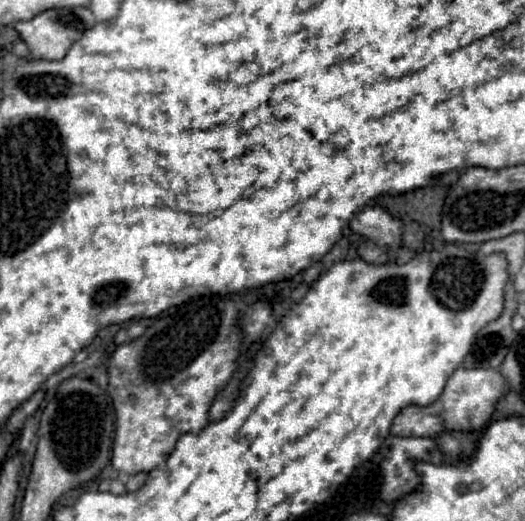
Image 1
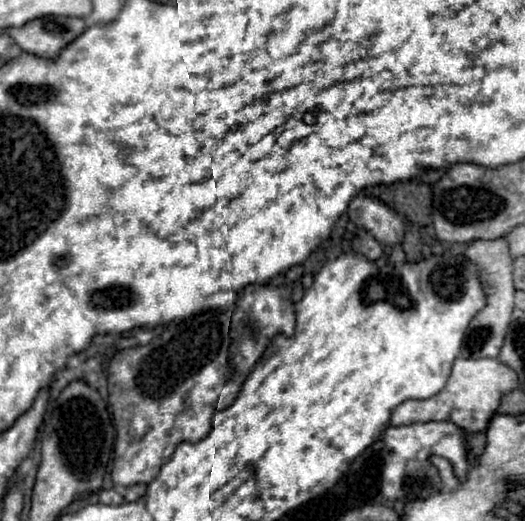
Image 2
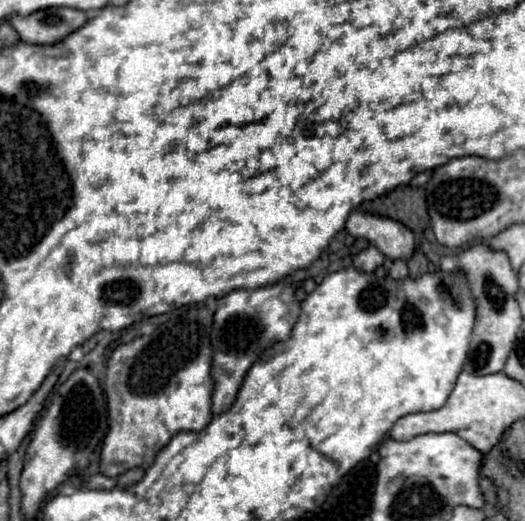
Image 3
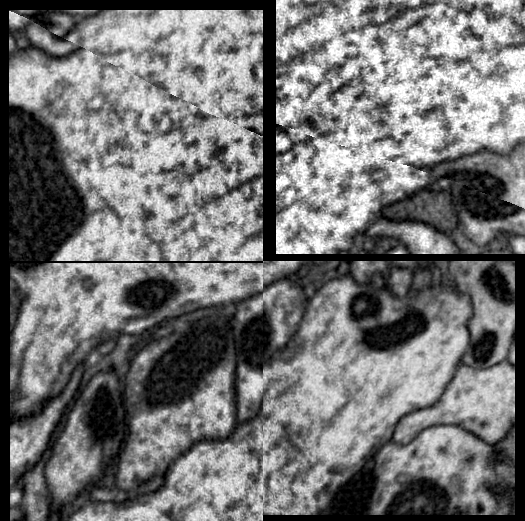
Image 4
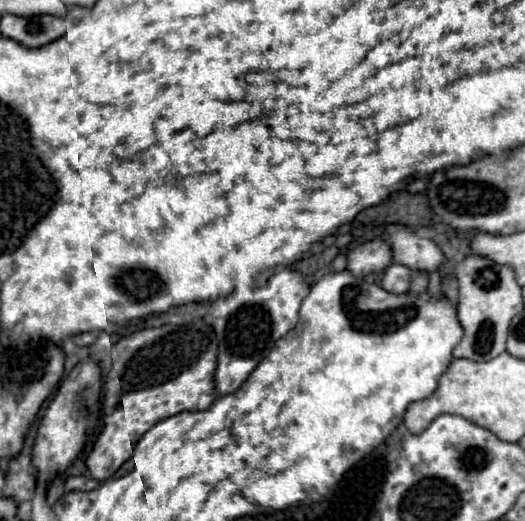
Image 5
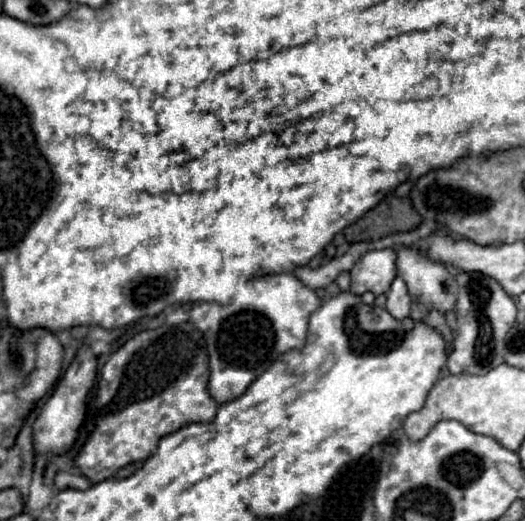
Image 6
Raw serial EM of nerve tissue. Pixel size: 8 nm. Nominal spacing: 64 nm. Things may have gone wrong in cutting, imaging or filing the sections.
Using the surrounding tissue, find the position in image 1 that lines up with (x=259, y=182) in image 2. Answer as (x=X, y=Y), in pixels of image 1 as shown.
(x=257, y=196)

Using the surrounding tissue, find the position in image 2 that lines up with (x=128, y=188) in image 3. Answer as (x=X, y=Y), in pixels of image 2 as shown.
(x=126, y=195)

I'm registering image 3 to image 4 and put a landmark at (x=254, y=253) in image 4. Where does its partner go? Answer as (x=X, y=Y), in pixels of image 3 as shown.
(x=234, y=241)

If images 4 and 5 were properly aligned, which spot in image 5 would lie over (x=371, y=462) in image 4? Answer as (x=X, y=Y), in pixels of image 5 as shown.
(x=383, y=448)

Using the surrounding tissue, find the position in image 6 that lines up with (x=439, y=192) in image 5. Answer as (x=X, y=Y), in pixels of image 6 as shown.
(x=430, y=197)

